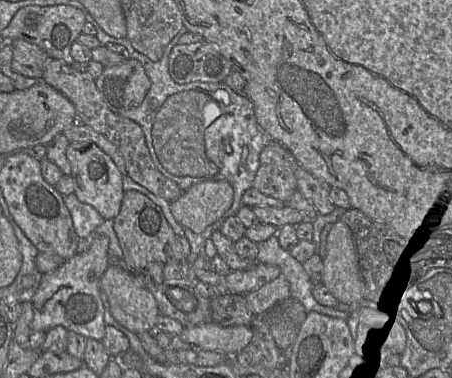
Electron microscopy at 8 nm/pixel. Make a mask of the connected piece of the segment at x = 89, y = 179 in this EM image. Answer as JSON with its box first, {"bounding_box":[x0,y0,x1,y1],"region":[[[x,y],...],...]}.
{"bounding_box":[66,142,124,220],"region":[[[93,142],[70,143],[66,157],[75,180],[74,194],[82,203],[95,208],[104,220],[114,219],[120,212],[124,196],[123,175],[113,160]]]}

